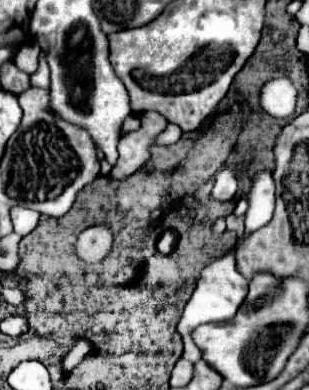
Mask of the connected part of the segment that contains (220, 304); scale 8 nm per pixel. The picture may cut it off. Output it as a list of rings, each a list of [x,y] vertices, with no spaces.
[[[227,253],[225,257],[221,257],[221,259],[213,261],[211,265],[207,265],[203,269],[201,279],[197,281],[197,287],[195,287],[191,299],[187,301],[183,317],[181,317],[179,325],[177,325],[179,333],[183,335],[183,343],[185,343],[183,357],[189,359],[189,361],[193,361],[193,363],[199,361],[201,359],[201,351],[193,347],[193,339],[191,339],[193,329],[197,325],[203,325],[203,323],[215,323],[215,321],[233,319],[245,297],[247,297],[247,279],[235,269],[235,257],[233,257],[233,253]]]

